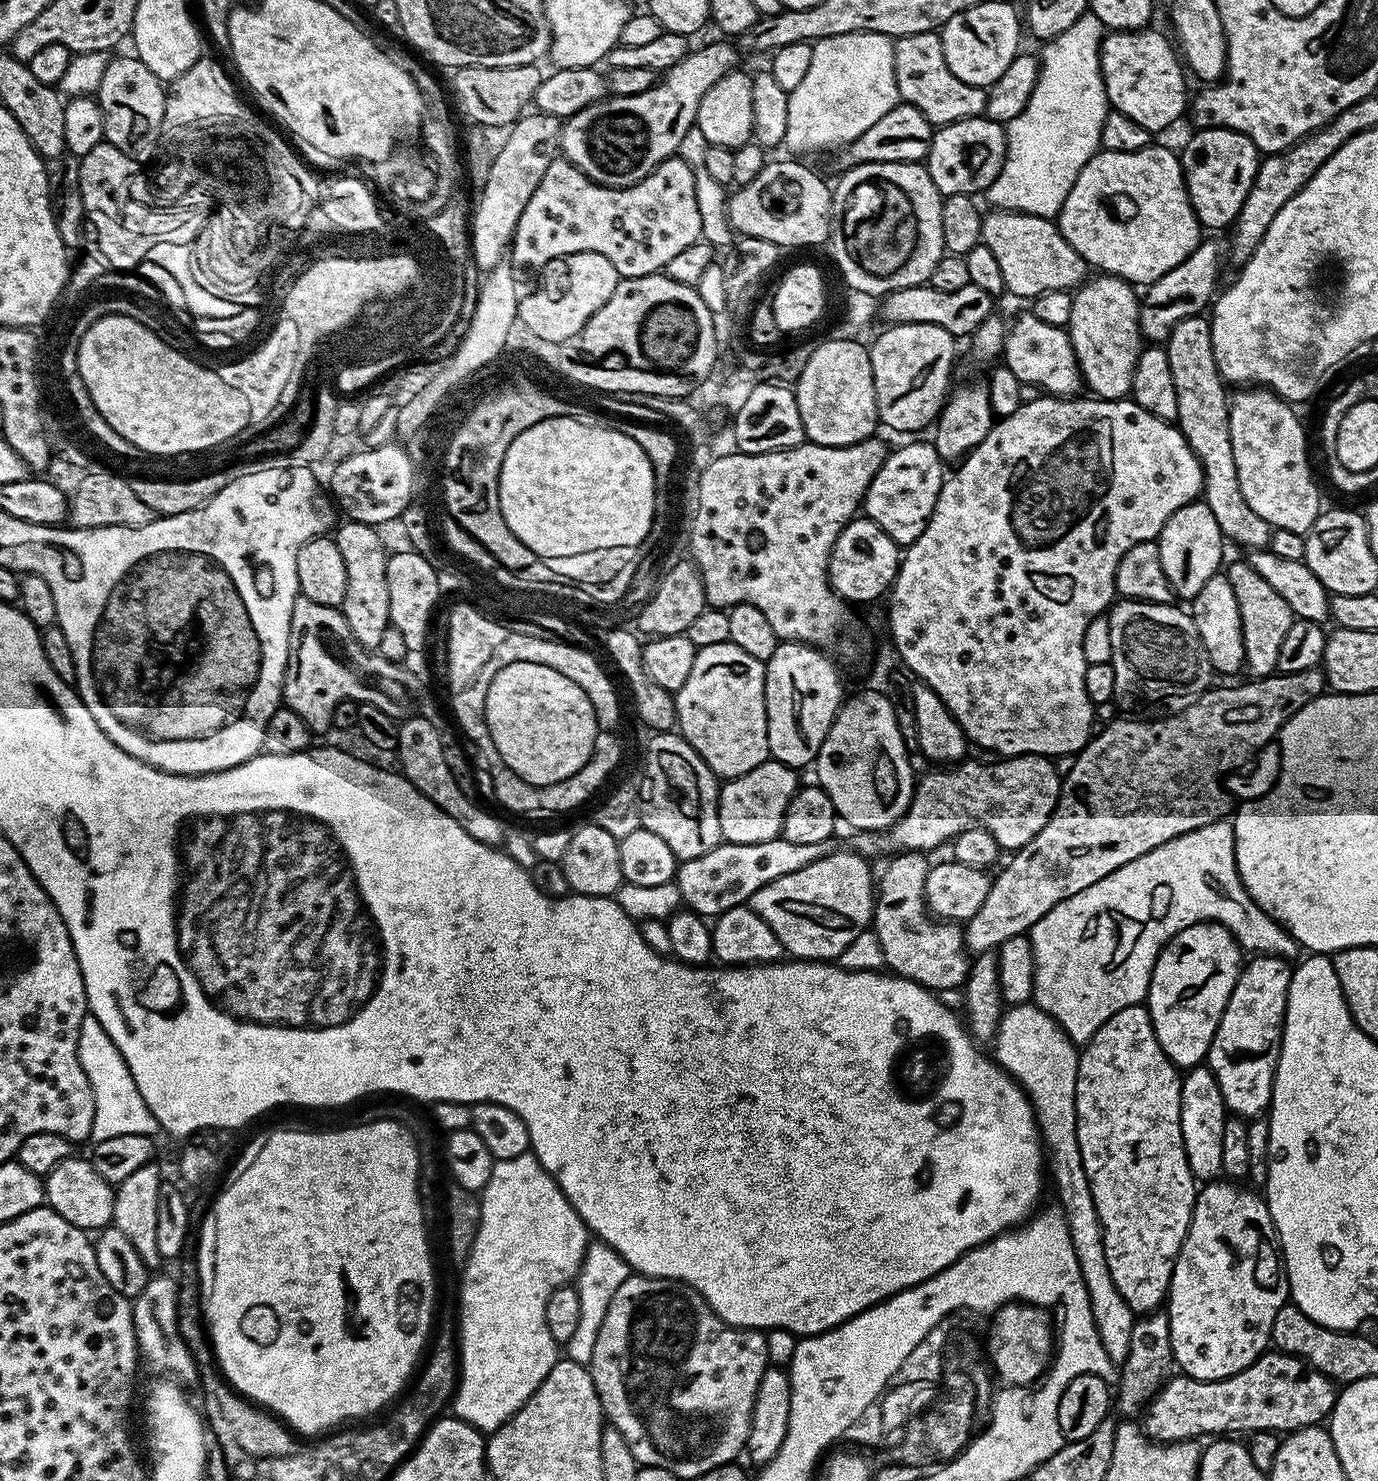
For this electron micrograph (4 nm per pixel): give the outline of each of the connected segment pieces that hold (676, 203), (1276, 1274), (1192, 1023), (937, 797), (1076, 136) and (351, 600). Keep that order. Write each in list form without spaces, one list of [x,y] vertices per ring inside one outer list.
[[[563,158],[552,160],[550,166],[546,166],[546,174],[539,177],[538,190],[530,194],[530,202],[526,202],[526,210],[522,210],[522,218],[518,218],[518,226],[512,235],[510,260],[517,269],[543,269],[560,256],[593,252],[602,254],[602,258],[610,258],[621,278],[654,276],[663,273],[686,246],[694,246],[700,240],[702,218],[698,215],[698,197],[694,194],[694,174],[685,160],[663,160],[642,178],[642,182],[629,188],[607,188],[596,184]]]
[[[1217,1178],[1211,1182],[1205,1183],[1197,1191],[1196,1205],[1192,1211],[1192,1221],[1188,1227],[1188,1236],[1182,1242],[1180,1252],[1176,1256],[1176,1265],[1172,1271],[1172,1281],[1168,1287],[1166,1297],[1166,1311],[1168,1314],[1168,1325],[1170,1326],[1170,1342],[1172,1343],[1172,1359],[1175,1367],[1183,1375],[1192,1376],[1196,1380],[1221,1380],[1230,1378],[1246,1366],[1250,1366],[1260,1356],[1263,1356],[1269,1347],[1272,1339],[1272,1327],[1274,1326],[1274,1314],[1289,1299],[1288,1274],[1284,1270],[1284,1261],[1280,1250],[1280,1240],[1276,1236],[1276,1227],[1272,1221],[1272,1215],[1268,1209],[1268,1201],[1263,1195],[1260,1196],[1251,1187],[1240,1188],[1239,1183],[1233,1182],[1228,1178]]]
[[[1221,924],[1186,926],[1158,954],[1146,1007],[1154,1034],[1170,1062],[1181,1070],[1205,1063],[1210,1042],[1240,977],[1242,949]]]
[[[1014,756],[1011,758],[993,759],[993,764],[979,764],[973,758],[965,759],[951,766],[941,767],[936,772],[928,772],[924,777],[919,777],[915,785],[910,806],[905,810],[904,816],[897,824],[891,824],[883,832],[857,831],[856,836],[848,840],[847,847],[859,856],[873,858],[872,856],[884,856],[899,854],[902,852],[931,853],[931,848],[939,844],[947,845],[956,839],[967,828],[979,826],[985,828],[989,834],[1000,843],[1001,849],[1015,850],[1026,846],[1042,826],[1050,818],[1052,811],[1056,809],[1056,799],[1060,797],[1062,783],[1061,773],[1056,773],[1056,768],[1051,759],[1046,756]]]
[[[1085,14],[1074,22],[1074,26],[1070,26],[1070,30],[1062,30],[1062,34],[1043,45],[1044,53],[1038,56],[1038,82],[1030,94],[1030,102],[1026,102],[1022,114],[1006,126],[1008,141],[1004,165],[986,193],[993,209],[1034,214],[1047,220],[1059,217],[1062,202],[1066,202],[1066,194],[1070,194],[1070,186],[1074,186],[1082,166],[1086,166],[1086,162],[1090,162],[1090,158],[1102,148],[1102,126],[1110,111],[1104,75],[1100,69],[1100,46],[1105,35],[1106,29],[1101,20]]]
[[[342,524],[335,529],[334,539],[342,553],[342,562],[346,562],[346,598],[342,605],[346,626],[350,626],[350,634],[354,634],[364,648],[376,650],[382,642],[382,634],[386,634],[390,626],[390,589],[386,586],[389,553],[373,525]]]

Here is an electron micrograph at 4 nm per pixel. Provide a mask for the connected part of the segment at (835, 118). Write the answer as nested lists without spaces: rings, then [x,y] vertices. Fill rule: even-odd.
[[[859,32],[858,34],[838,34],[834,38],[826,38],[825,40],[817,40],[812,44],[812,57],[810,58],[810,70],[802,78],[802,83],[794,86],[794,90],[788,93],[788,109],[786,110],[786,138],[783,147],[789,148],[789,153],[800,154],[796,152],[816,152],[819,148],[836,148],[843,149],[850,142],[854,142],[862,134],[866,134],[866,130],[870,130],[870,126],[874,126],[874,122],[878,122],[878,118],[882,118],[882,114],[886,114],[891,108],[895,108],[900,95],[898,94],[898,86],[894,78],[894,50],[892,45],[893,37],[883,36],[882,34],[870,34],[869,32]]]

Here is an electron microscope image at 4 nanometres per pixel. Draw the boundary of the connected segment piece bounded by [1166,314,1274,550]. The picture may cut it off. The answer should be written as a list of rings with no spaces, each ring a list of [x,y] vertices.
[[[1207,315],[1188,316],[1168,336],[1166,341],[1168,357],[1170,358],[1170,375],[1174,378],[1174,394],[1178,394],[1178,414],[1175,423],[1181,434],[1186,438],[1190,450],[1200,460],[1204,467],[1204,491],[1202,502],[1210,506],[1210,514],[1218,522],[1218,530],[1224,535],[1225,541],[1241,544],[1247,550],[1264,550],[1271,545],[1274,529],[1266,518],[1258,518],[1250,506],[1246,506],[1246,498],[1242,498],[1242,490],[1238,486],[1238,470],[1234,466],[1234,446],[1230,446],[1230,392],[1226,382],[1220,377],[1218,362],[1214,358],[1214,346],[1212,345],[1212,325]]]

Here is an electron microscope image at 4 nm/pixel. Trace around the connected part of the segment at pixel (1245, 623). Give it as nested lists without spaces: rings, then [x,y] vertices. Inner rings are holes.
[[[1251,563],[1232,564],[1226,568],[1230,582],[1230,590],[1234,590],[1234,598],[1238,598],[1238,614],[1242,618],[1242,638],[1244,639],[1244,668],[1252,678],[1271,676],[1278,669],[1278,649],[1282,646],[1282,638],[1286,638],[1286,630],[1290,630],[1293,622],[1290,606],[1286,606],[1286,598],[1254,570]]]

